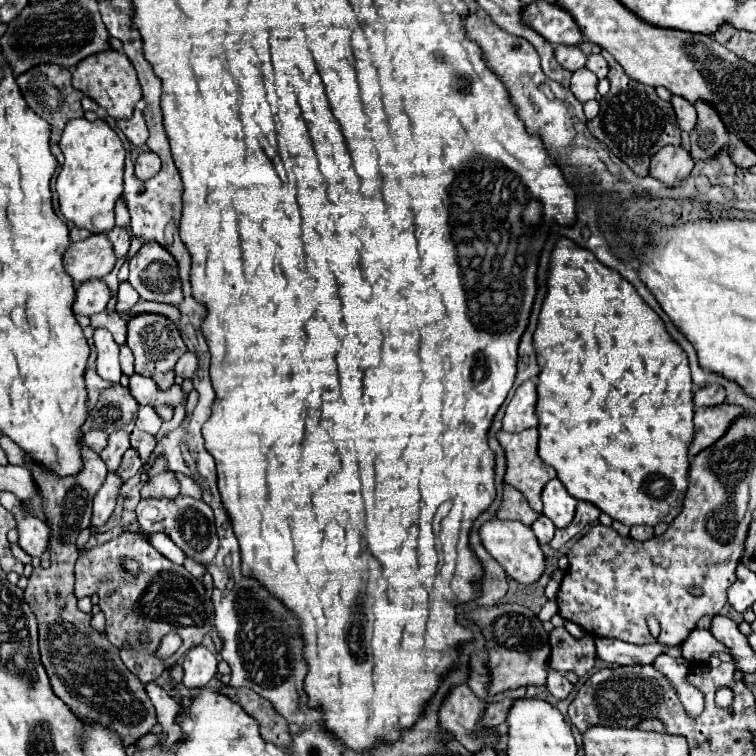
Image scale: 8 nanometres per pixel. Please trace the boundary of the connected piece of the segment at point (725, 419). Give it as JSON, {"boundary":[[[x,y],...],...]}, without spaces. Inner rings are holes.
{"boundary":[[[720,404],[712,408],[696,408],[694,412],[694,440],[690,444],[688,454],[696,456],[704,448],[712,446],[724,432],[730,428],[730,424],[742,416],[744,410],[734,404]]]}

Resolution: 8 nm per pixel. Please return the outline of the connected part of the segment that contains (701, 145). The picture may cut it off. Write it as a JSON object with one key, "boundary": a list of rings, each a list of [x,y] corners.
{"boundary":[[[696,102],[696,112],[698,124],[690,132],[690,154],[694,160],[708,160],[728,144],[728,132],[708,102]]]}

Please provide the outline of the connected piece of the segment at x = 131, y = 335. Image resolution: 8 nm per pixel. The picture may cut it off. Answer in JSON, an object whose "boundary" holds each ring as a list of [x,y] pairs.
{"boundary":[[[140,314],[128,320],[128,346],[136,358],[136,374],[152,378],[162,390],[174,384],[174,364],[186,352],[186,344],[172,320],[160,314]]]}

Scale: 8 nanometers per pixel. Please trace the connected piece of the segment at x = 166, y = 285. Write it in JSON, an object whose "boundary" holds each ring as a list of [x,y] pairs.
{"boundary":[[[156,242],[144,244],[134,258],[128,262],[128,282],[140,294],[142,300],[180,304],[182,288],[178,278],[178,266],[170,252],[160,248]]]}

